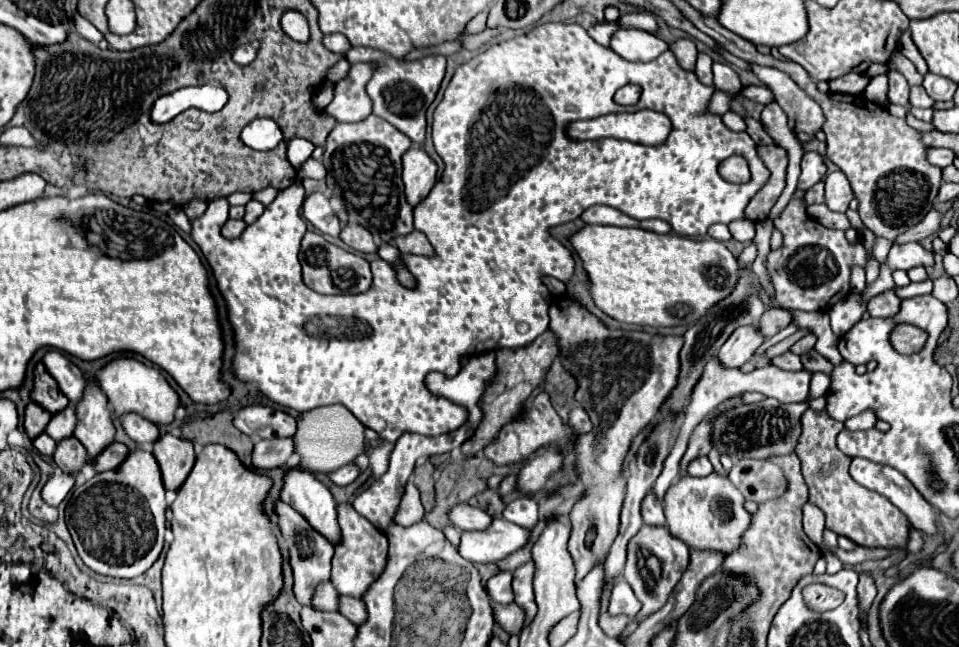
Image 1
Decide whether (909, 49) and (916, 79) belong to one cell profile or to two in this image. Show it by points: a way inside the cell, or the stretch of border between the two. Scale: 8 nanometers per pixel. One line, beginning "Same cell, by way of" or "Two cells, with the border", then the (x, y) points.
Two cells, with the border (898, 51), (901, 51), (915, 65), (915, 68), (922, 75), (924, 75)

